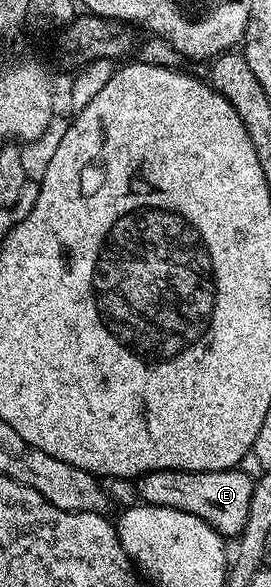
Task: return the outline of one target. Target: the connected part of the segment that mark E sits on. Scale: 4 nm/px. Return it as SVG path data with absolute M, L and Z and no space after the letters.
M245 469L232 471L148 471L136 480L135 486L141 494L140 502L151 507L170 507L198 515L207 525L211 525L223 537L240 536L243 525L247 525L247 515L251 509L254 476L249 476Z

